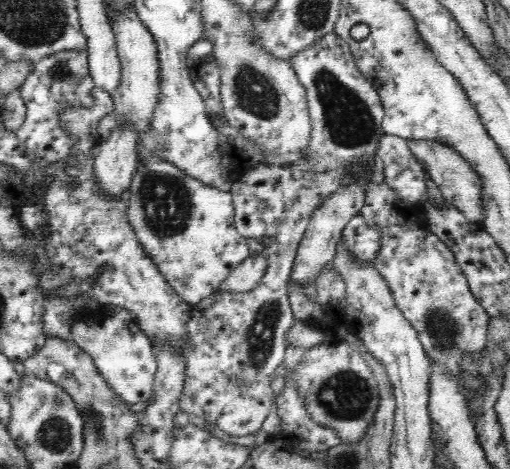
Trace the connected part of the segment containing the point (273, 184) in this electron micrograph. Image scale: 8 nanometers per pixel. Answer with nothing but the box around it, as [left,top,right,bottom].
[179,31,384,437]

